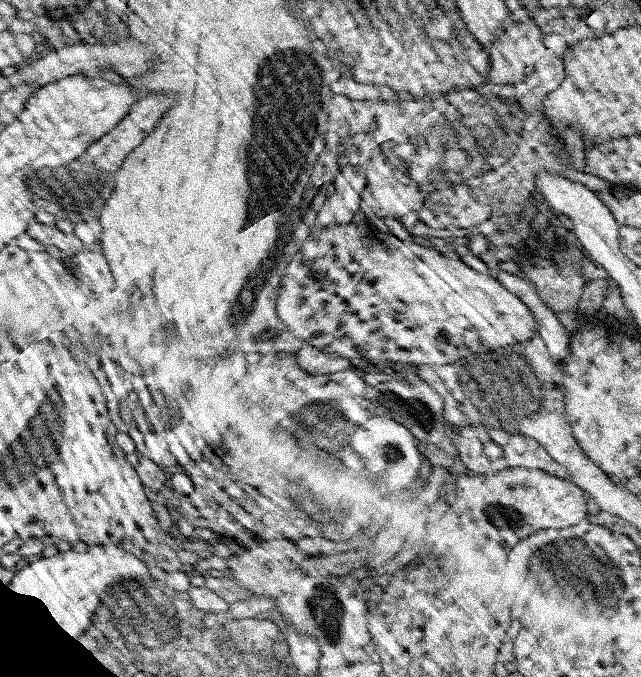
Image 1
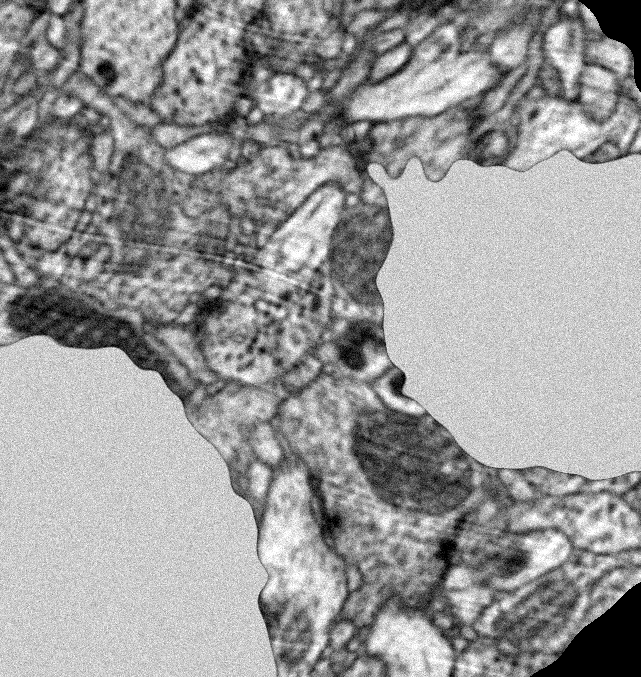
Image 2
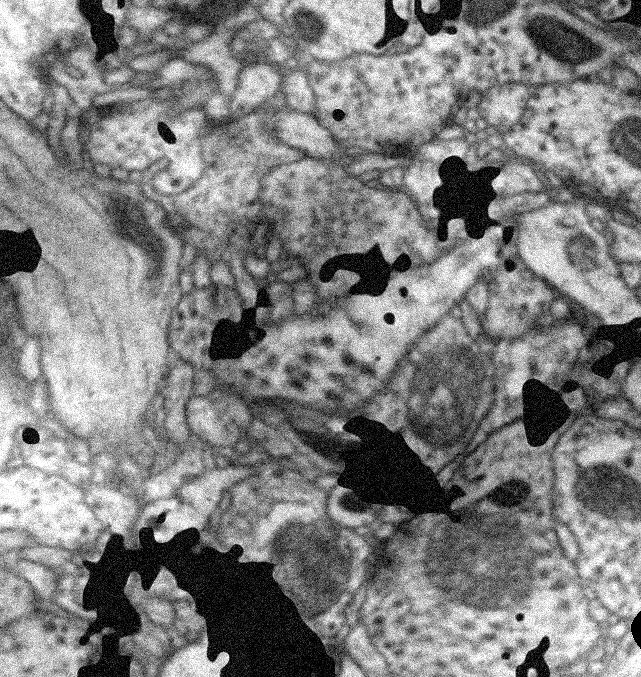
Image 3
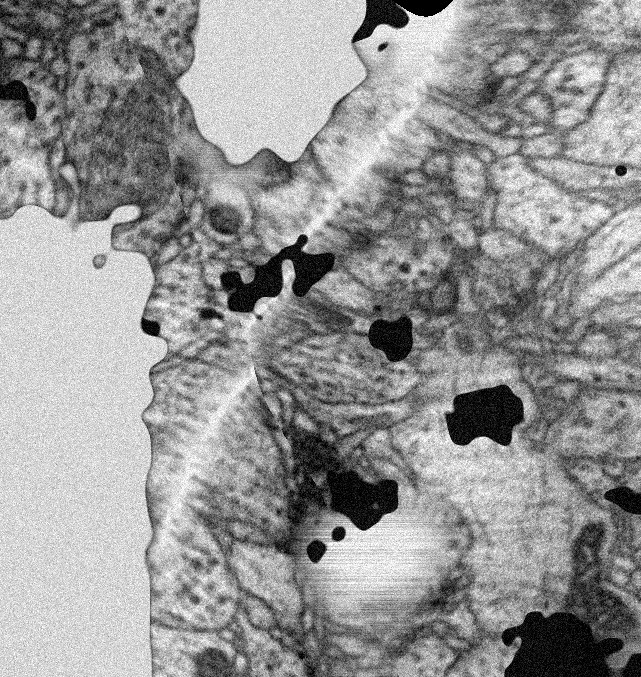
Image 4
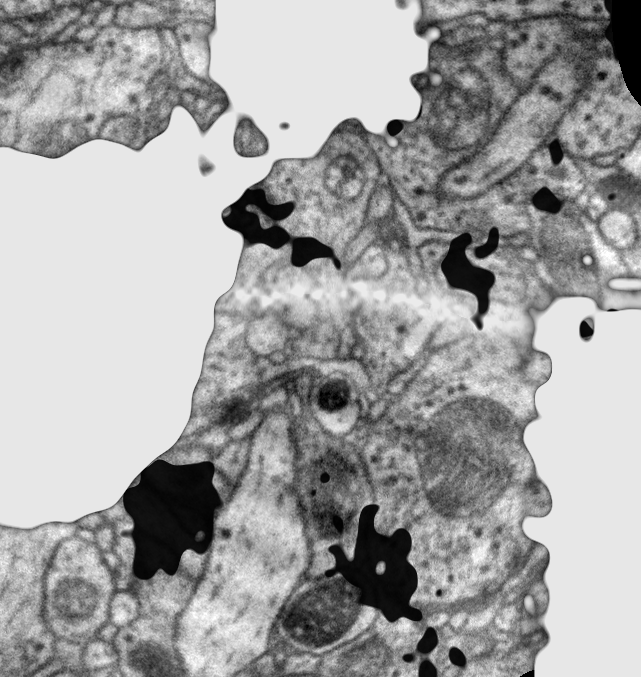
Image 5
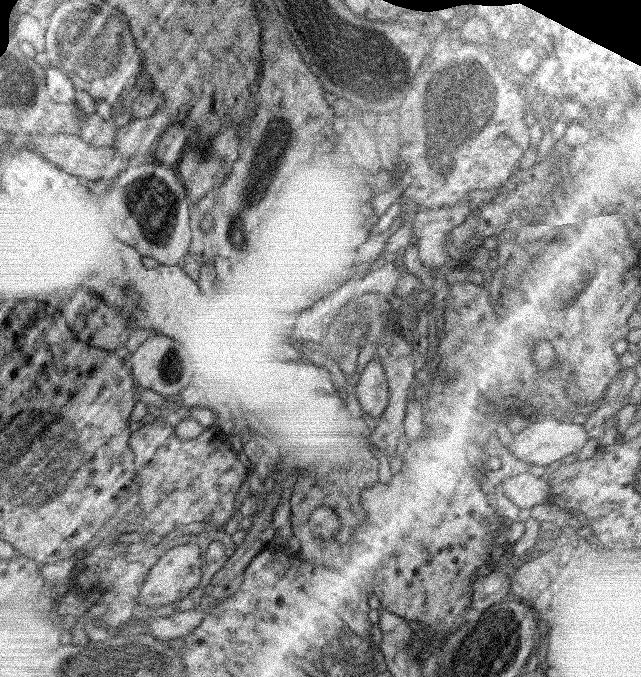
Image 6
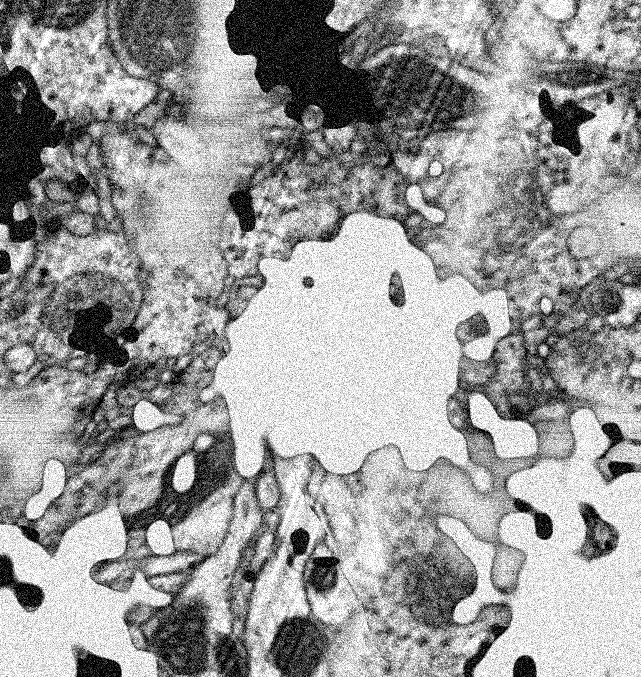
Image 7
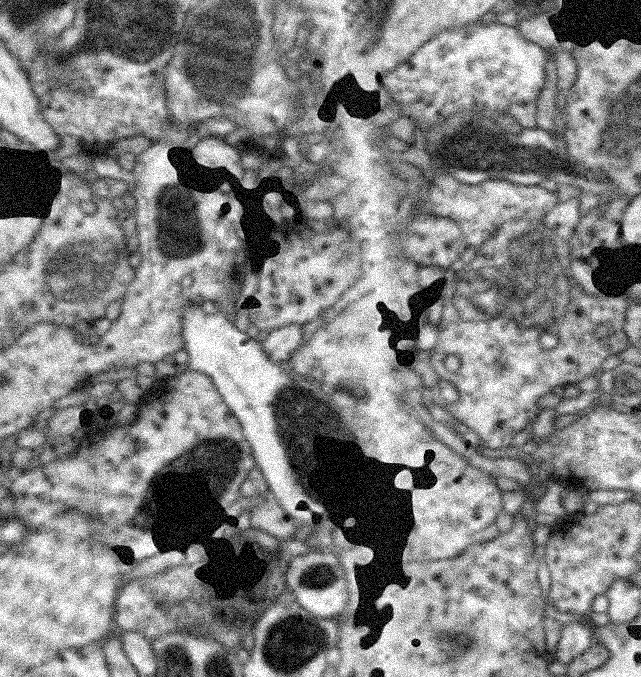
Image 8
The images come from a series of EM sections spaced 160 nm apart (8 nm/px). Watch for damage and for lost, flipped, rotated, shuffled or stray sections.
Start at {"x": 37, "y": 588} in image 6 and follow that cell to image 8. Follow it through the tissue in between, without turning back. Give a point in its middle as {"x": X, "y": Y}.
{"x": 575, "y": 637}

